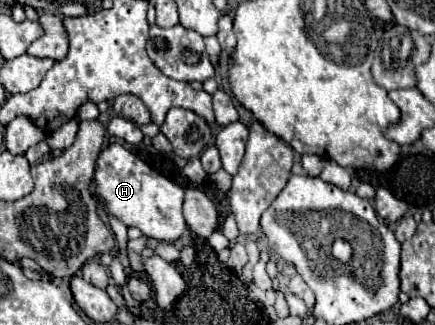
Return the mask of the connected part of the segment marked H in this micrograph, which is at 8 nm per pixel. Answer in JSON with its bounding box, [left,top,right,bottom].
[94,145,188,243]

